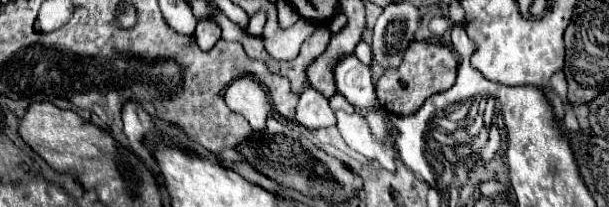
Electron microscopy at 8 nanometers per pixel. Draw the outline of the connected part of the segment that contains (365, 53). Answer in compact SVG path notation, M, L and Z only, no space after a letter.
M363 40L357 44L357 48L355 48L353 54L355 54L365 66L369 66L369 64L373 62L373 58L371 58L371 46L369 46L367 42L363 42Z

